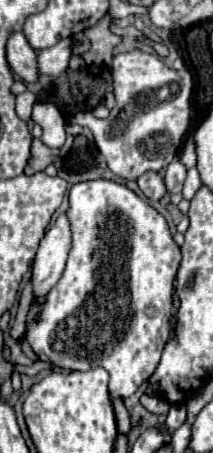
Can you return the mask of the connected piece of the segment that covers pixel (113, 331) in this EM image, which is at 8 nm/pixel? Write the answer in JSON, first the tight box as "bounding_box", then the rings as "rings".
{"bounding_box":[26,179,180,397],"rings":[[[96,179],[96,181],[84,181],[84,183],[76,183],[70,193],[68,193],[68,209],[66,209],[66,217],[70,221],[70,231],[72,231],[72,247],[68,253],[68,263],[64,269],[62,279],[58,281],[58,285],[48,293],[46,303],[40,305],[40,321],[30,321],[28,323],[28,335],[26,341],[32,345],[34,353],[40,357],[40,361],[52,363],[54,367],[60,369],[68,369],[68,371],[84,371],[84,369],[94,369],[94,367],[104,367],[110,373],[110,397],[130,397],[138,391],[138,387],[142,383],[148,383],[150,377],[154,375],[160,357],[162,357],[162,349],[166,345],[166,341],[170,339],[170,317],[172,317],[172,281],[176,279],[176,271],[180,265],[180,247],[174,243],[170,231],[168,231],[168,223],[166,219],[154,209],[150,207],[144,199],[140,199],[134,191],[130,191],[126,185],[114,183],[114,181],[106,181],[106,179]]]}

